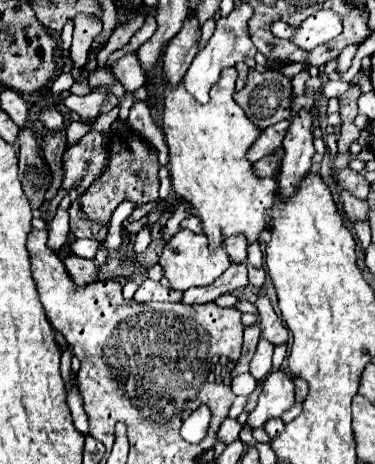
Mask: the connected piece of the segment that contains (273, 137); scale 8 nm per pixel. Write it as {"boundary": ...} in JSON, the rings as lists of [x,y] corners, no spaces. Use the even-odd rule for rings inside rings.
{"boundary":[[[282,120],[282,122],[278,122],[278,124],[268,126],[266,130],[262,130],[262,132],[260,132],[260,138],[256,138],[256,142],[248,148],[248,160],[250,160],[250,162],[256,162],[256,160],[260,160],[264,154],[268,154],[270,150],[280,148],[288,124],[290,124],[288,120]]]}

